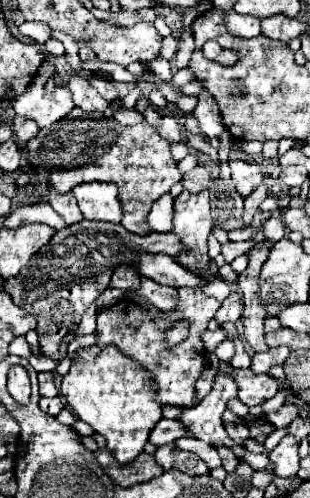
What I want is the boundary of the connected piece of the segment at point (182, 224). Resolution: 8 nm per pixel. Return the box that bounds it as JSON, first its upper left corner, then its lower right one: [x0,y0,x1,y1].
[171,189,213,271]

